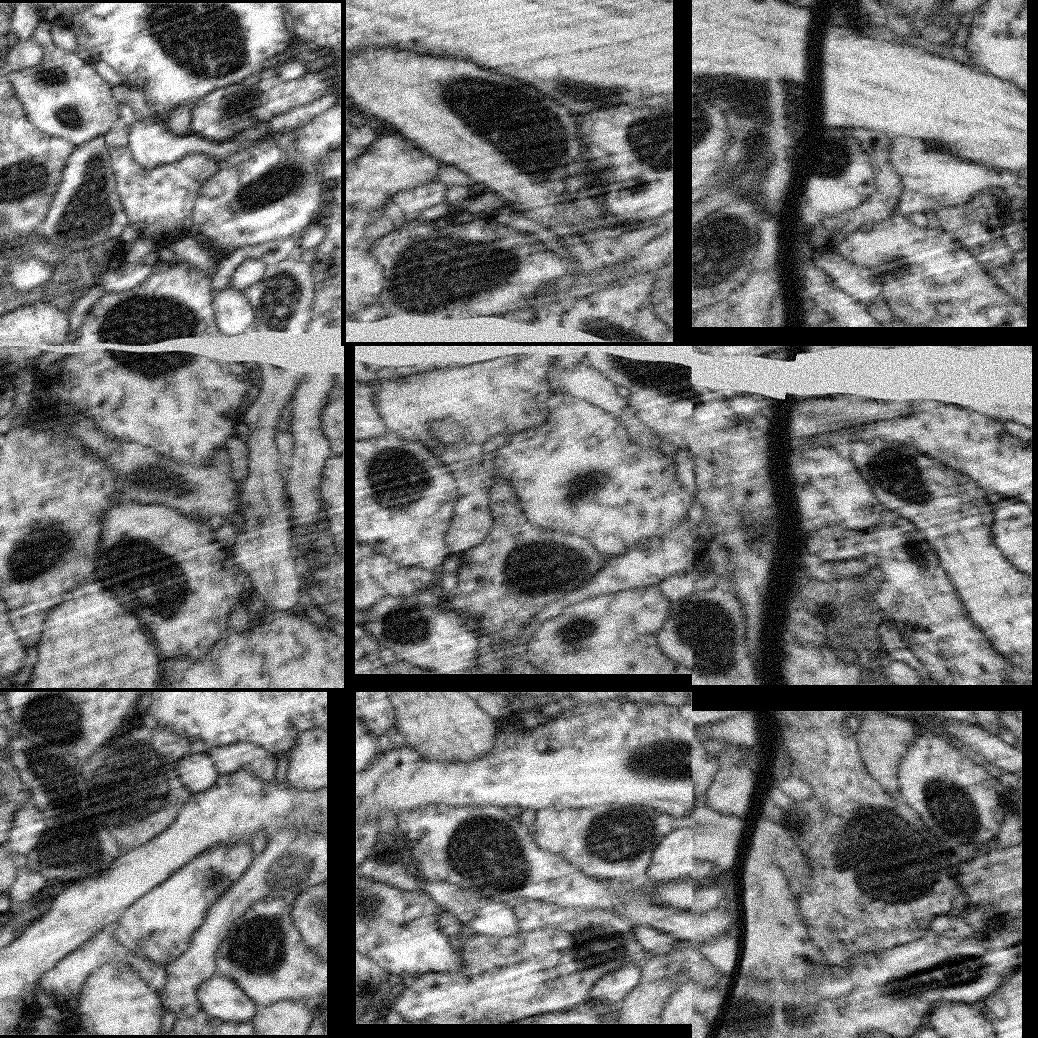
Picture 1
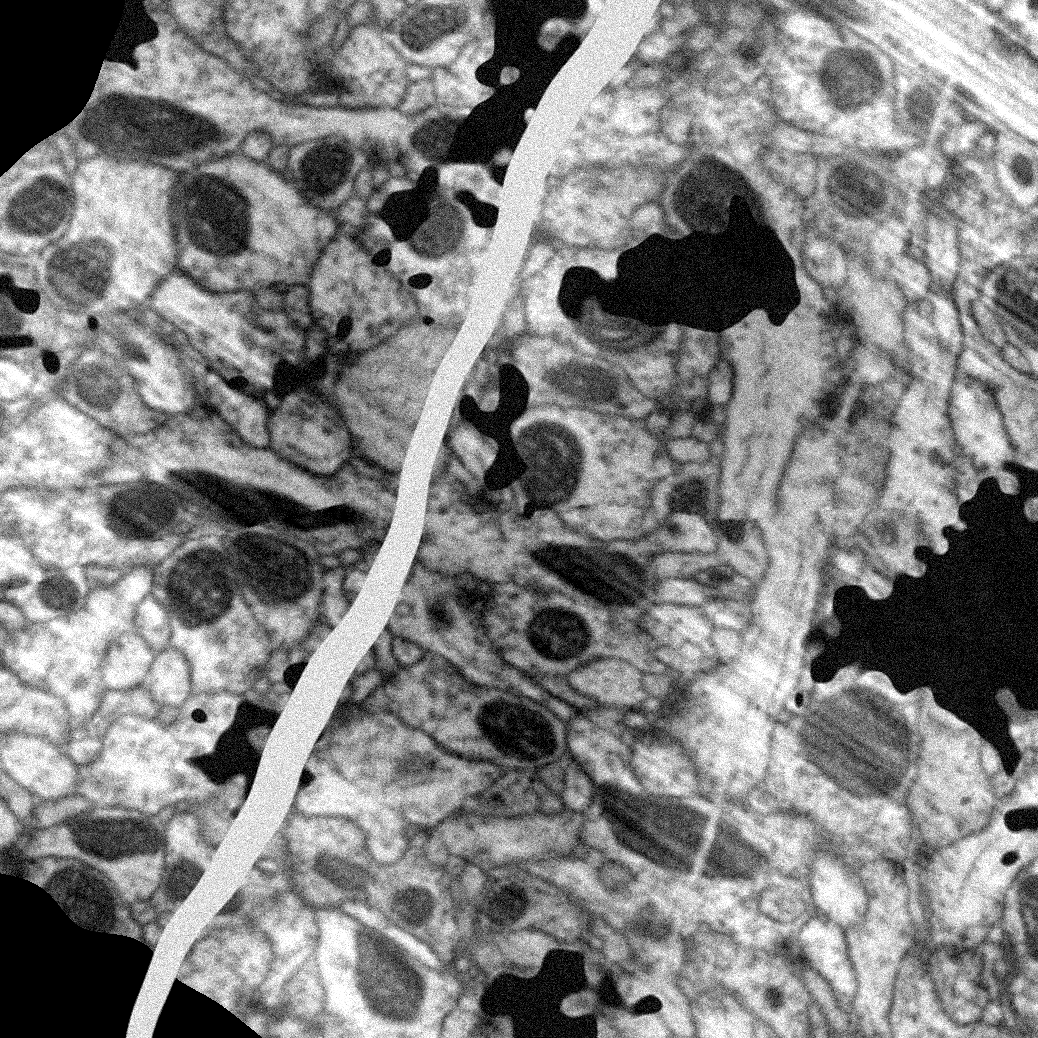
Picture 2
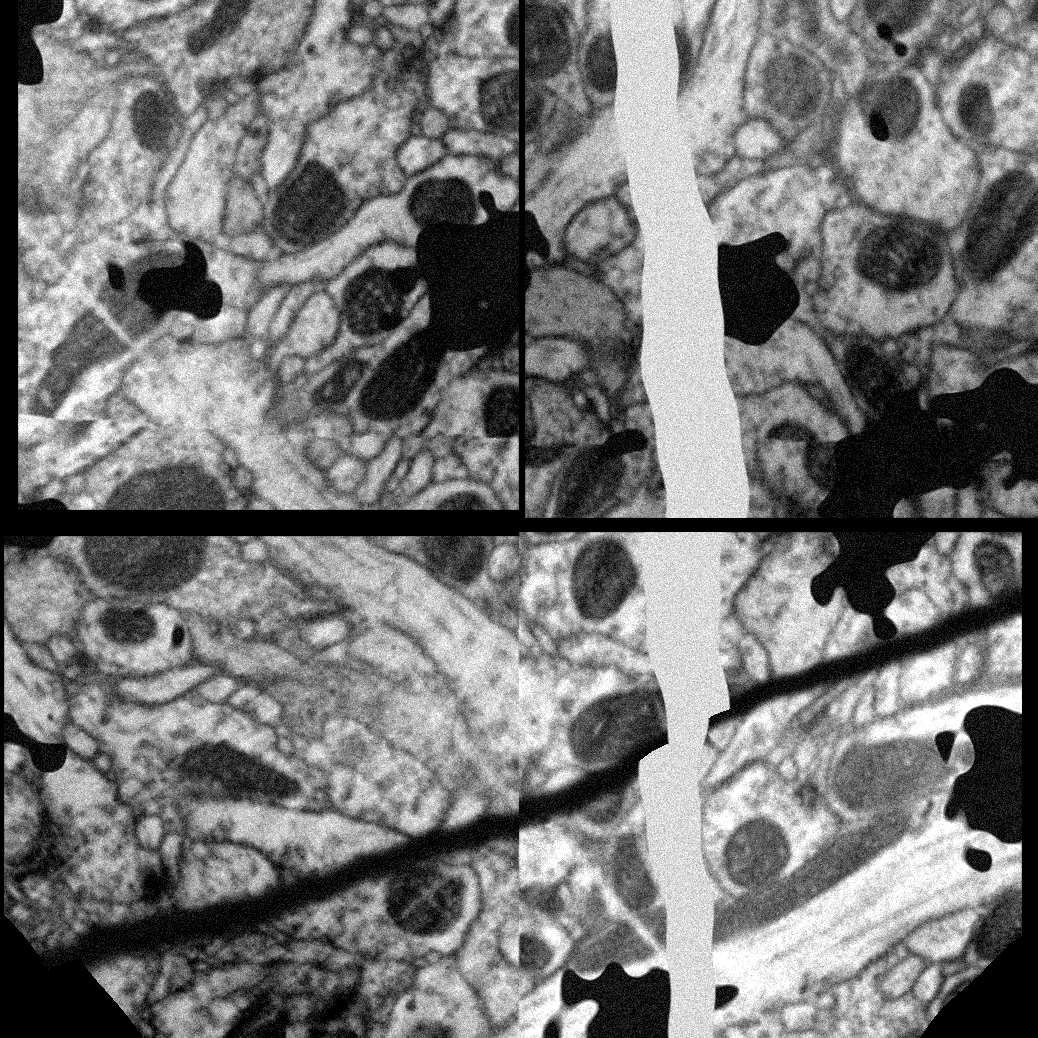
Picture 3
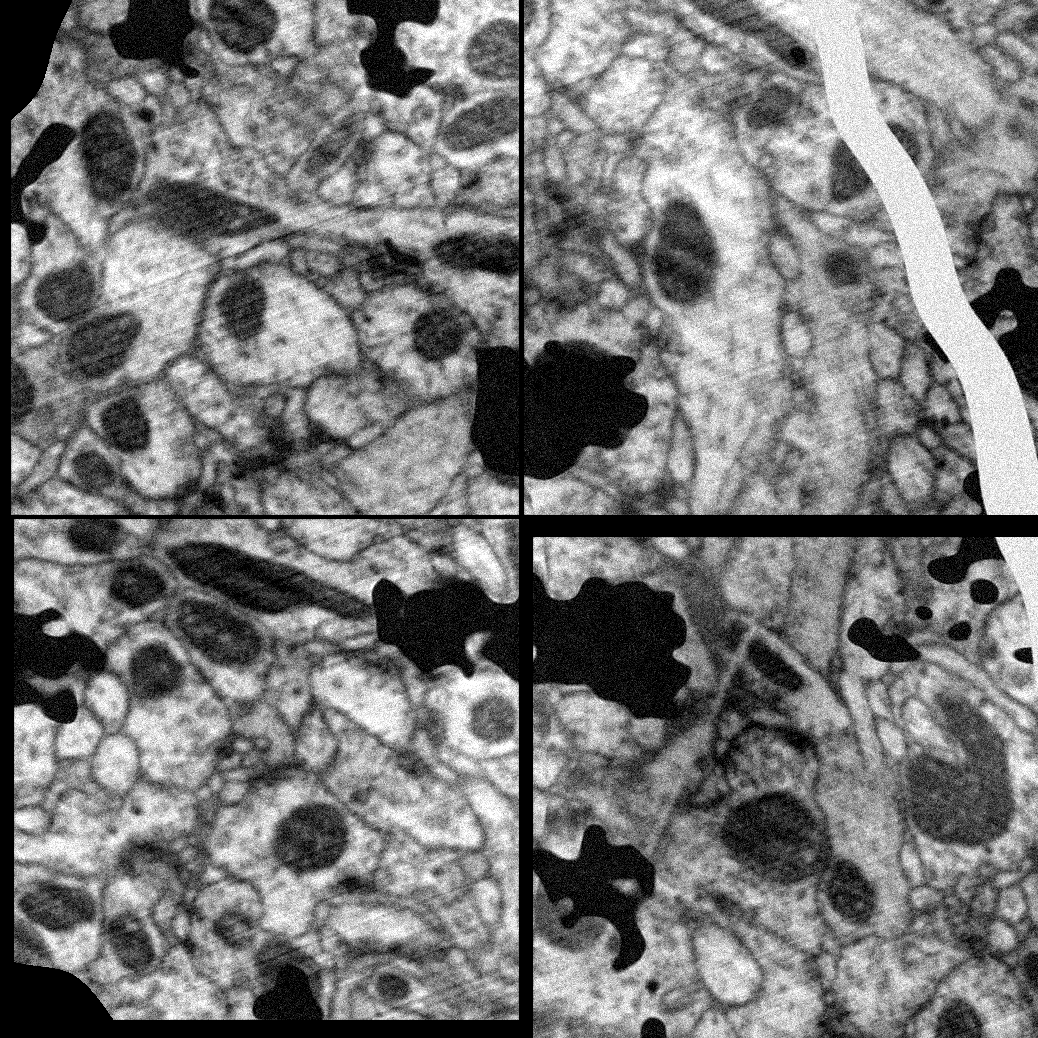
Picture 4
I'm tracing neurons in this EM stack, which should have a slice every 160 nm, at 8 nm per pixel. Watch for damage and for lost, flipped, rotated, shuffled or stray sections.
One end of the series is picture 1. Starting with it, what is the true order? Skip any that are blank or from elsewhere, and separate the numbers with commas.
1, 3, 2, 4

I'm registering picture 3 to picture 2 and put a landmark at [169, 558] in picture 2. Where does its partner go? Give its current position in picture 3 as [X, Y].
[568, 23]

